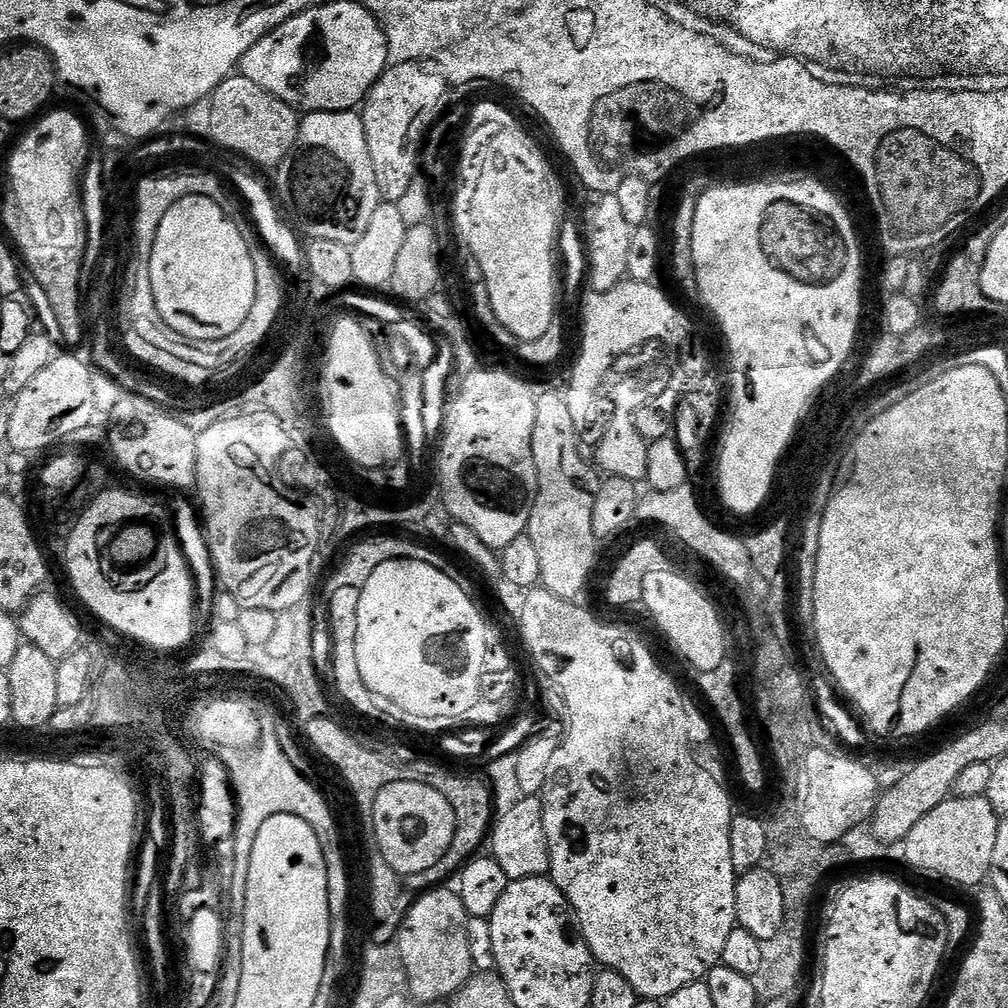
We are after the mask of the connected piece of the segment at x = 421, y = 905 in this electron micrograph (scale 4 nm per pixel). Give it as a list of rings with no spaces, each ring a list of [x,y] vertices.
[[[441,886],[423,893],[408,909],[398,933],[407,991],[413,1001],[421,1000],[424,1004],[447,1001],[474,975],[470,945],[466,943],[468,911],[462,906],[459,895],[446,889]]]

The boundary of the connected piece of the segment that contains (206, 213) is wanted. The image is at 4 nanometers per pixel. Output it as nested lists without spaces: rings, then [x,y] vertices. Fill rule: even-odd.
[[[193,194],[182,198],[161,219],[157,238],[150,258],[149,274],[154,302],[165,322],[185,341],[221,340],[246,322],[246,314],[258,298],[256,279],[258,273],[246,246],[245,233],[236,225],[237,221],[219,208],[210,198]]]

